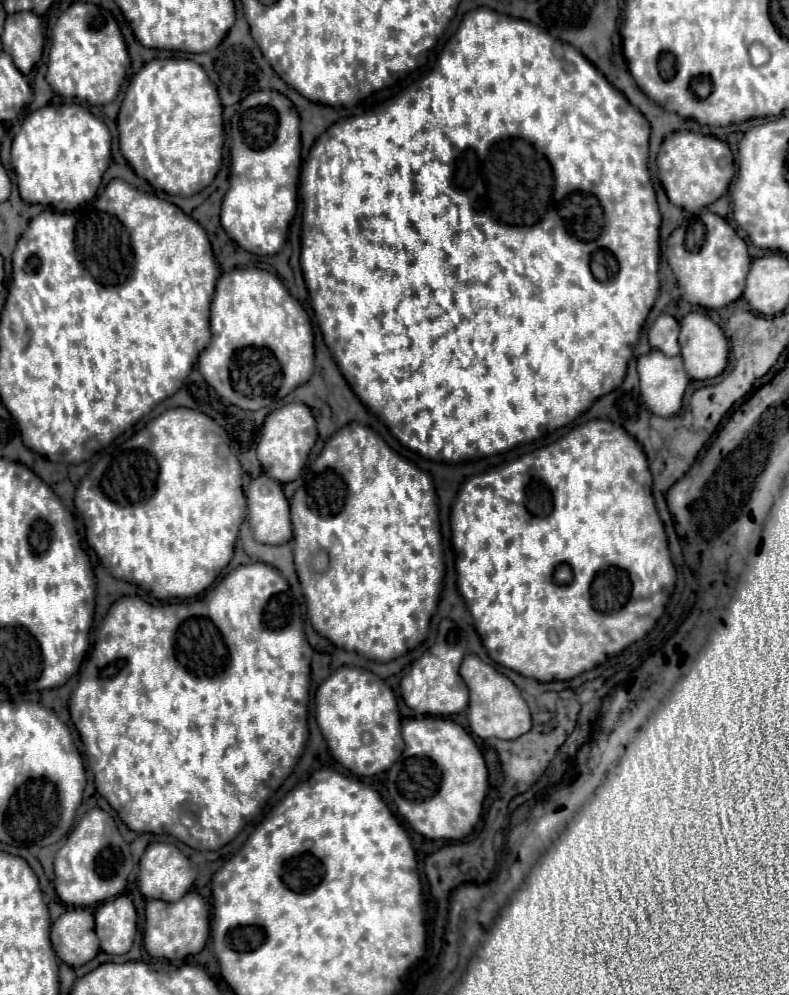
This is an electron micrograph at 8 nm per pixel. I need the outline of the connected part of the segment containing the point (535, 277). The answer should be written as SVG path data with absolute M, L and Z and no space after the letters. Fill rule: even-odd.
M476 8L464 16L458 32L452 36L452 40L442 50L434 70L424 80L420 80L416 86L412 86L412 90L404 90L400 96L388 100L378 110L366 112L362 116L352 116L352 118L346 118L346 120L332 124L314 142L314 146L310 150L310 158L304 164L302 176L300 176L300 196L304 202L300 264L302 264L304 280L306 280L306 286L310 292L312 308L314 308L316 320L320 324L324 342L326 342L328 350L332 352L342 376L346 378L346 382L350 384L354 394L362 400L362 404L372 414L382 418L384 424L390 428L390 432L404 446L408 446L414 452L420 452L424 458L430 458L436 462L465 461L500 454L500 452L516 448L518 444L528 444L528 442L540 440L544 434L570 424L582 412L586 412L594 404L594 400L598 400L600 396L612 392L614 388L618 388L622 384L624 374L626 374L626 364L632 356L634 346L638 344L640 328L646 322L646 316L648 316L648 312L650 312L650 308L658 296L658 290L660 290L660 278L658 278L660 212L658 212L656 194L652 188L652 182L650 182L650 172L648 172L648 136L650 136L650 128L646 124L646 118L576 48L572 48L570 44L562 46L546 30L542 30L540 26L534 26L526 20L512 20L508 16L498 16L498 12L494 12L490 8ZM472 202L476 202L476 206L480 206L480 210L484 210L484 214L492 214L492 218L480 218L480 214L476 214L476 210L472 210Z

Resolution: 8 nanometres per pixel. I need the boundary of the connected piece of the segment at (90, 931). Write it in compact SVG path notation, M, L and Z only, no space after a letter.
M72 908L64 912L52 924L50 938L56 956L68 966L82 966L100 950L94 932L94 916L84 908Z

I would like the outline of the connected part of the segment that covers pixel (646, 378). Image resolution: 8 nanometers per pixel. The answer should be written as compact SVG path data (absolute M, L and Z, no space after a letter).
M650 350L638 356L638 376L642 402L648 406L648 412L668 418L682 408L690 378L680 356L668 358L660 350Z

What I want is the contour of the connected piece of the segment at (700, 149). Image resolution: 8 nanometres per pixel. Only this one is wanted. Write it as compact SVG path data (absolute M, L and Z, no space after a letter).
M674 132L660 146L658 176L672 204L688 212L698 212L710 202L716 202L728 190L730 180L734 176L734 156L726 142L712 135Z

